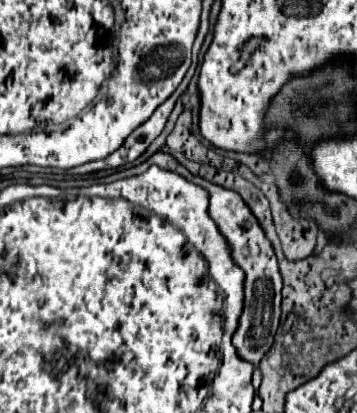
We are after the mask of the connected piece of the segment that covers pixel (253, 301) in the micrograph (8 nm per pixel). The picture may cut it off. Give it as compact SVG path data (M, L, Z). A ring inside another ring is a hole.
M179 164L179 174L183 174L191 182L203 186L211 194L211 200L209 200L211 218L219 226L221 234L227 238L235 264L241 266L243 272L245 272L247 294L245 294L245 306L243 306L243 314L239 318L239 326L237 326L237 330L233 334L233 346L237 348L237 354L239 354L241 360L251 362L253 366L259 366L263 356L271 350L273 340L275 340L275 332L277 332L279 322L281 322L281 288L283 288L283 280L281 280L281 274L279 274L279 266L277 266L273 246L267 240L267 236L265 236L261 224L257 222L257 218L253 216L253 212L247 208L247 204L243 202L243 198L237 192L219 188L213 182L207 182L207 180L203 180L199 176L193 176L181 164Z

